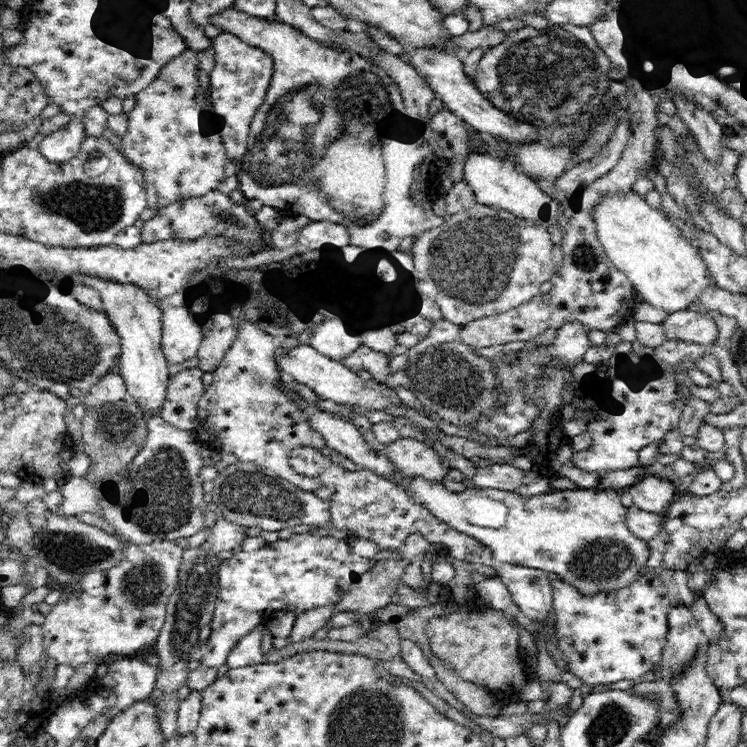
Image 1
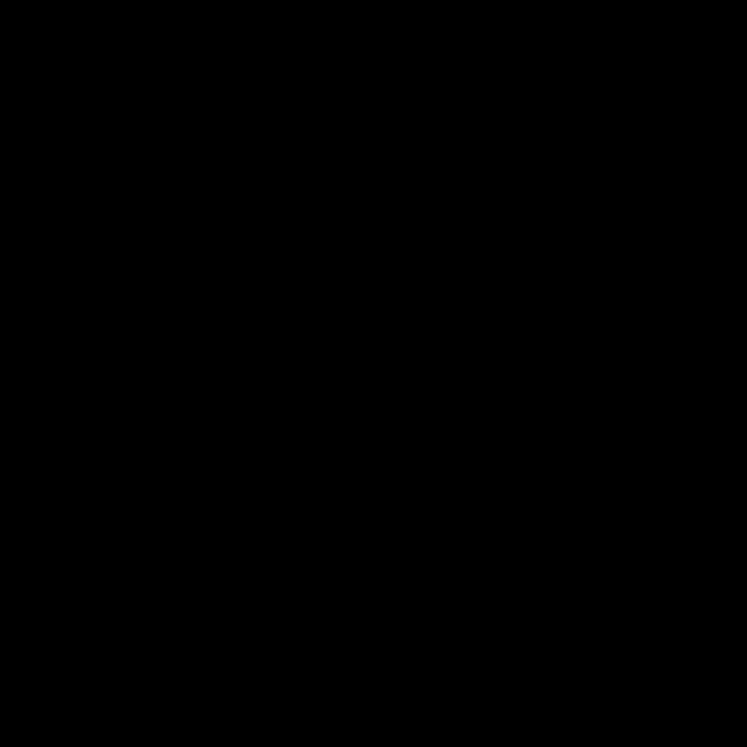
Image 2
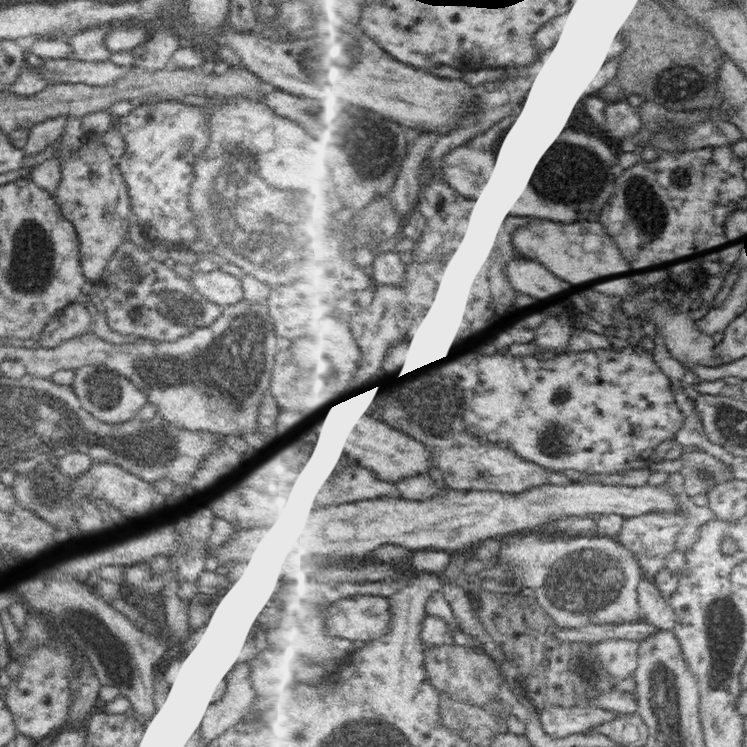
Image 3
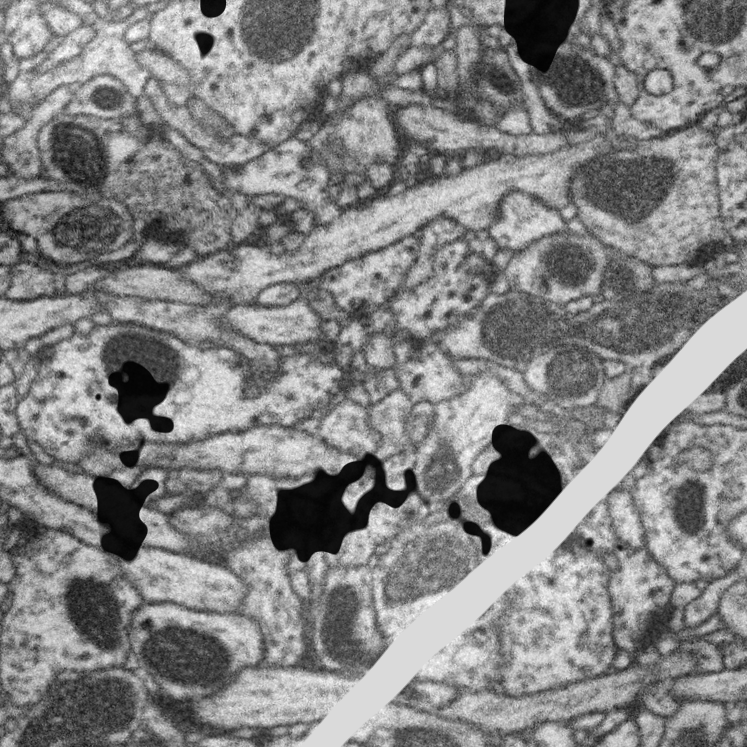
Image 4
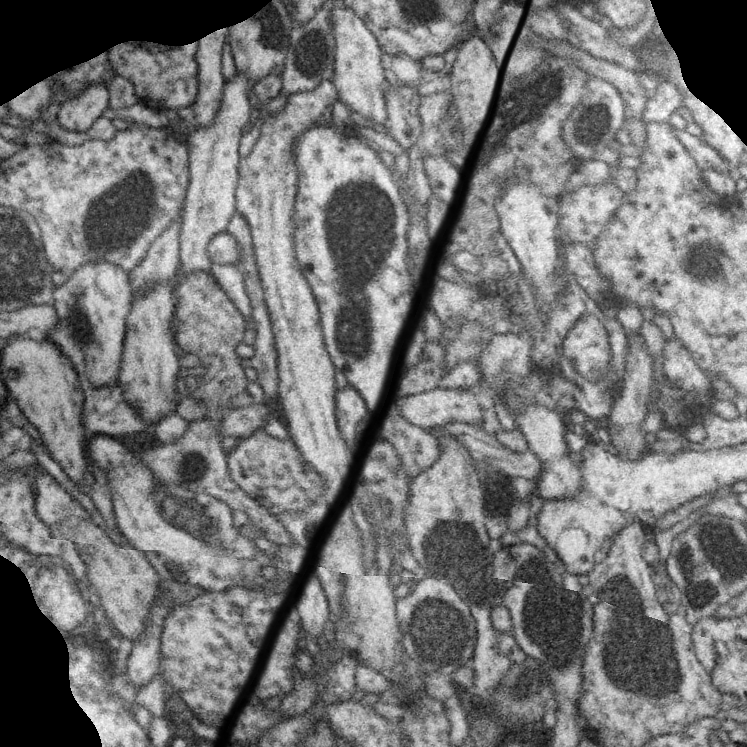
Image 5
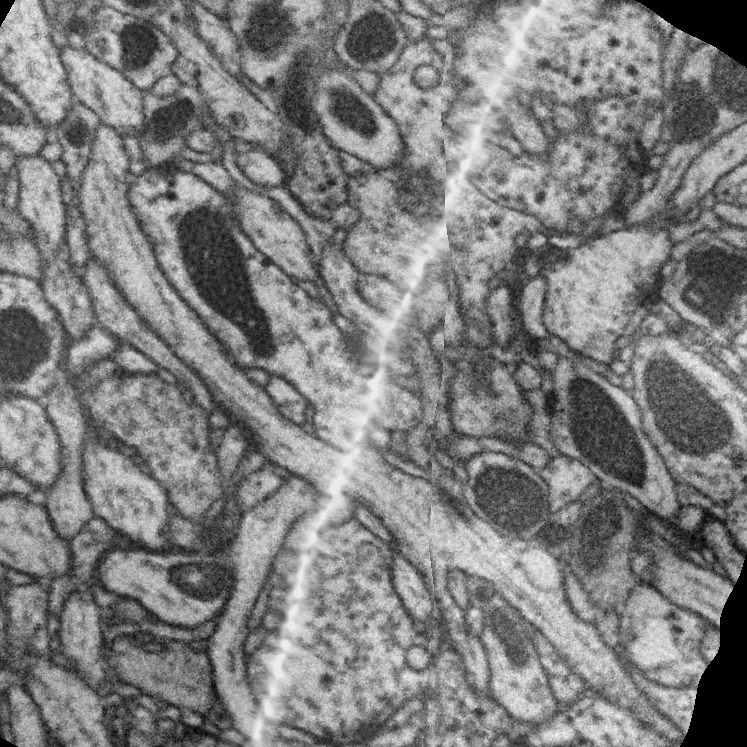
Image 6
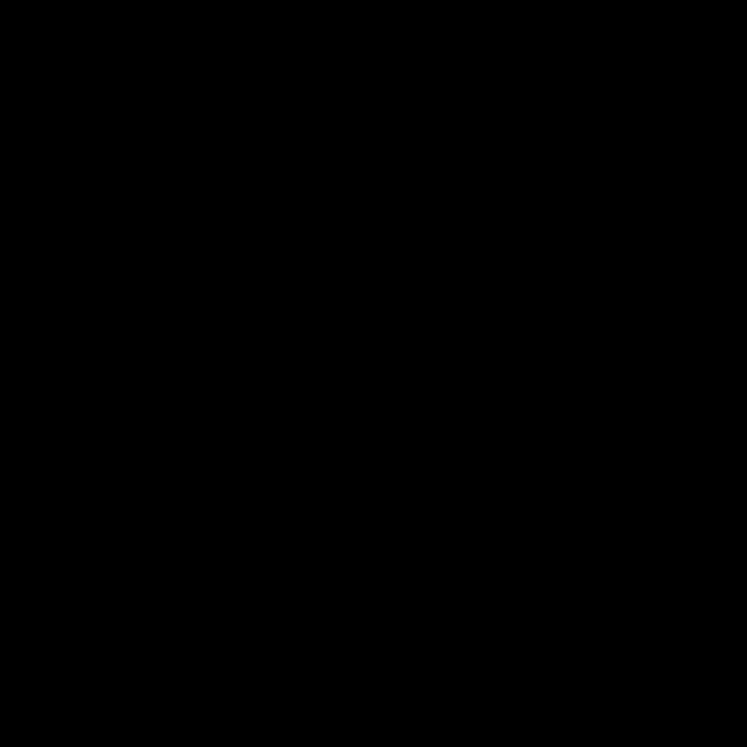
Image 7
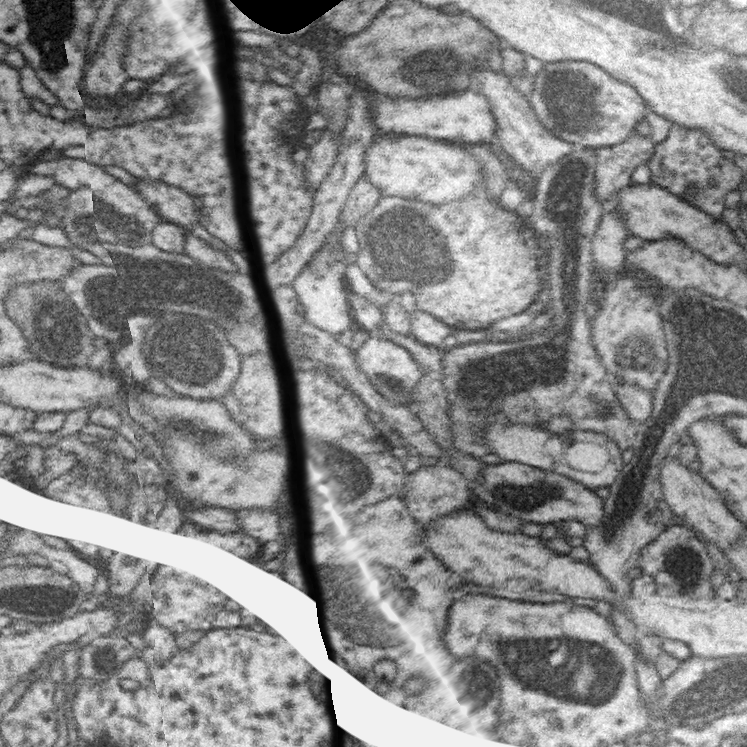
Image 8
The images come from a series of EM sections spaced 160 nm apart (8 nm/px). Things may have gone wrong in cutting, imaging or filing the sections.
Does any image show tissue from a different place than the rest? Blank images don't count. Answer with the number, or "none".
none

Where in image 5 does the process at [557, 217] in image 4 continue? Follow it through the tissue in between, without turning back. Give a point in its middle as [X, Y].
[614, 491]

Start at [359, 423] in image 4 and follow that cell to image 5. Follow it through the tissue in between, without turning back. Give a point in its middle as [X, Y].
[349, 407]

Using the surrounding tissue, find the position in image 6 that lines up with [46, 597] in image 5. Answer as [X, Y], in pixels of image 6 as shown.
[139, 735]

